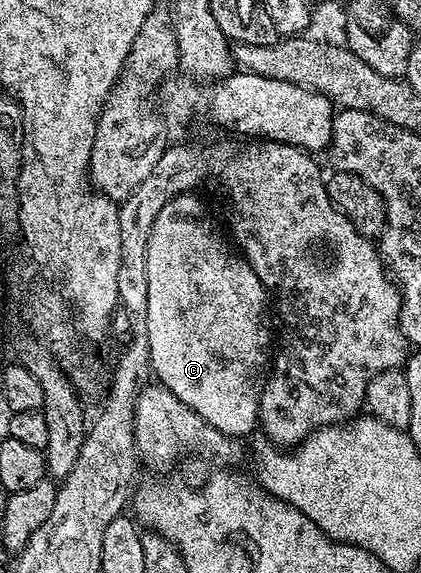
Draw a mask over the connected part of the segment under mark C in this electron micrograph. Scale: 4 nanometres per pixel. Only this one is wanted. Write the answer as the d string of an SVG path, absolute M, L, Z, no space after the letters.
M195 194L173 198L157 214L147 254L147 330L154 379L177 394L185 406L201 414L223 436L238 438L256 431L259 423L261 384L255 379L264 375L269 364L269 352L263 349L265 289L255 271L224 236Z

